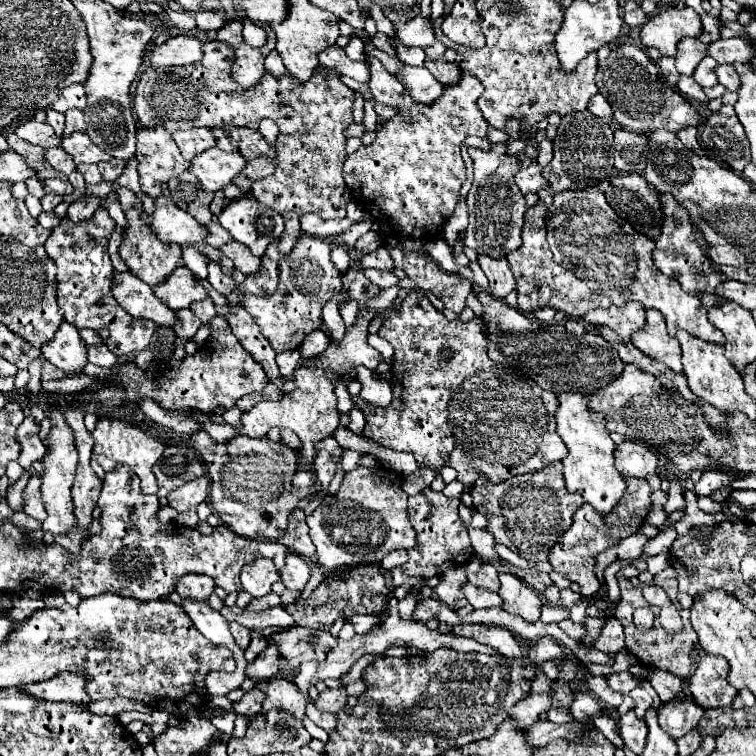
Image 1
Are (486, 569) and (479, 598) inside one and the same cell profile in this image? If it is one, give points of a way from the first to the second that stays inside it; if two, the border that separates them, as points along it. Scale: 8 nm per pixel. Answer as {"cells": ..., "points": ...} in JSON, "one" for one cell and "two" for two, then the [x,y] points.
{"cells":"two","points":[[468,582],[471,582],[473,585],[476,585],[477,587],[487,589],[487,591],[498,592]]}

